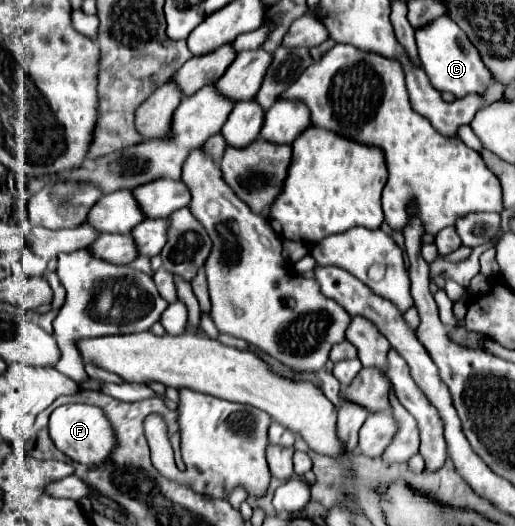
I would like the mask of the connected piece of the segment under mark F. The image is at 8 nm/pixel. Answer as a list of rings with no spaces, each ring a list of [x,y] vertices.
[[[65,404],[55,408],[51,412],[49,428],[51,428],[51,440],[55,442],[55,446],[71,460],[85,466],[101,466],[111,456],[111,450],[117,444],[115,430],[111,430],[111,424],[107,422],[107,416],[103,414],[103,410],[89,404]]]

